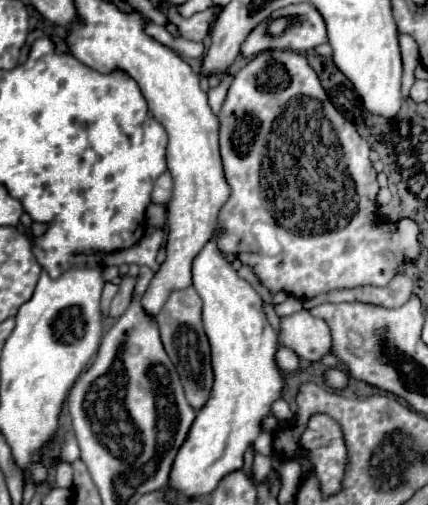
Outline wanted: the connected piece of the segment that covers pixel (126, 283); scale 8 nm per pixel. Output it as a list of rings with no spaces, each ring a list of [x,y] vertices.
[[[130,275],[122,277],[120,287],[118,287],[118,293],[114,295],[112,305],[110,305],[110,317],[112,317],[112,319],[118,319],[118,317],[128,309],[130,301],[132,301],[134,285],[136,285],[136,279],[134,279],[134,277],[130,277]]]

